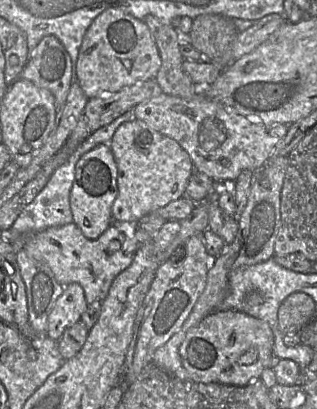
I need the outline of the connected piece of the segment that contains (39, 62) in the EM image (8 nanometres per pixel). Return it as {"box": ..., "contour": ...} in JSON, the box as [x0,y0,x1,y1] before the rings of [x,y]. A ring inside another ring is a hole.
{"box":[21,35,72,111],"contour":[[[48,35],[41,39],[36,48],[32,51],[21,78],[34,83],[35,85],[49,90],[55,98],[57,111],[64,106],[70,87],[72,85],[71,58],[60,40]]]}

